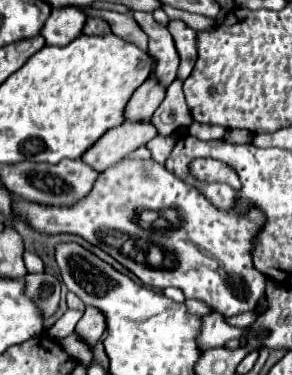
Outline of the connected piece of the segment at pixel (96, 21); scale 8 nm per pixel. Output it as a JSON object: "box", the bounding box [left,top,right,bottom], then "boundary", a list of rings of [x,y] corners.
{"box":[82,18,110,36],"boundary":[[[88,18],[82,32],[88,34],[88,36],[92,36],[92,34],[94,34],[94,36],[110,34],[110,26],[108,26],[108,22],[104,22],[104,20],[100,20],[100,18]]]}

